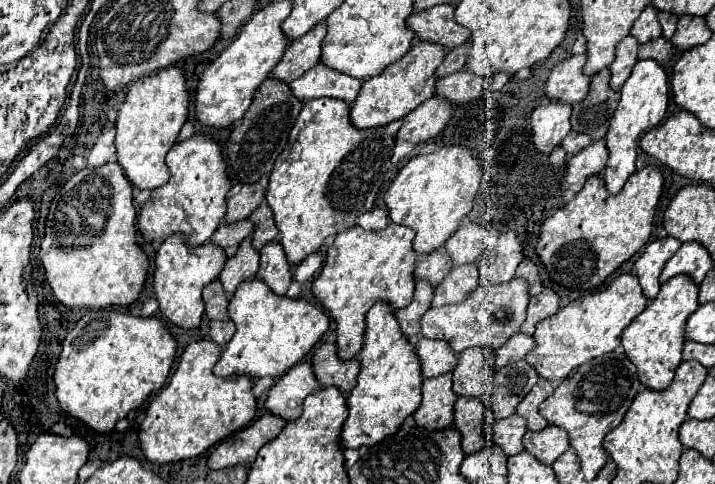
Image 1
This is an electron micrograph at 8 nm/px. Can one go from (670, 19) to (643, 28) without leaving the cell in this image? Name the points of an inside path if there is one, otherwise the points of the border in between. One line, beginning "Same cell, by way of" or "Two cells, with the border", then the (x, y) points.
Two cells, with the border (658, 11), (658, 19), (662, 30), (661, 37)

